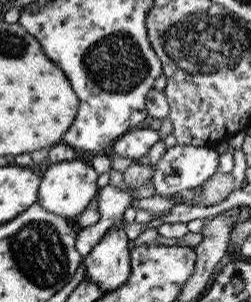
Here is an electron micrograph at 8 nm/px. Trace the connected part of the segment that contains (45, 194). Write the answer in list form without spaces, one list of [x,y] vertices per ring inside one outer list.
[[[77,159],[51,164],[43,175],[39,190],[38,190],[38,205],[43,207],[48,213],[53,213],[67,221],[77,220],[89,203],[95,199],[97,193],[97,180],[100,175],[83,161]]]

